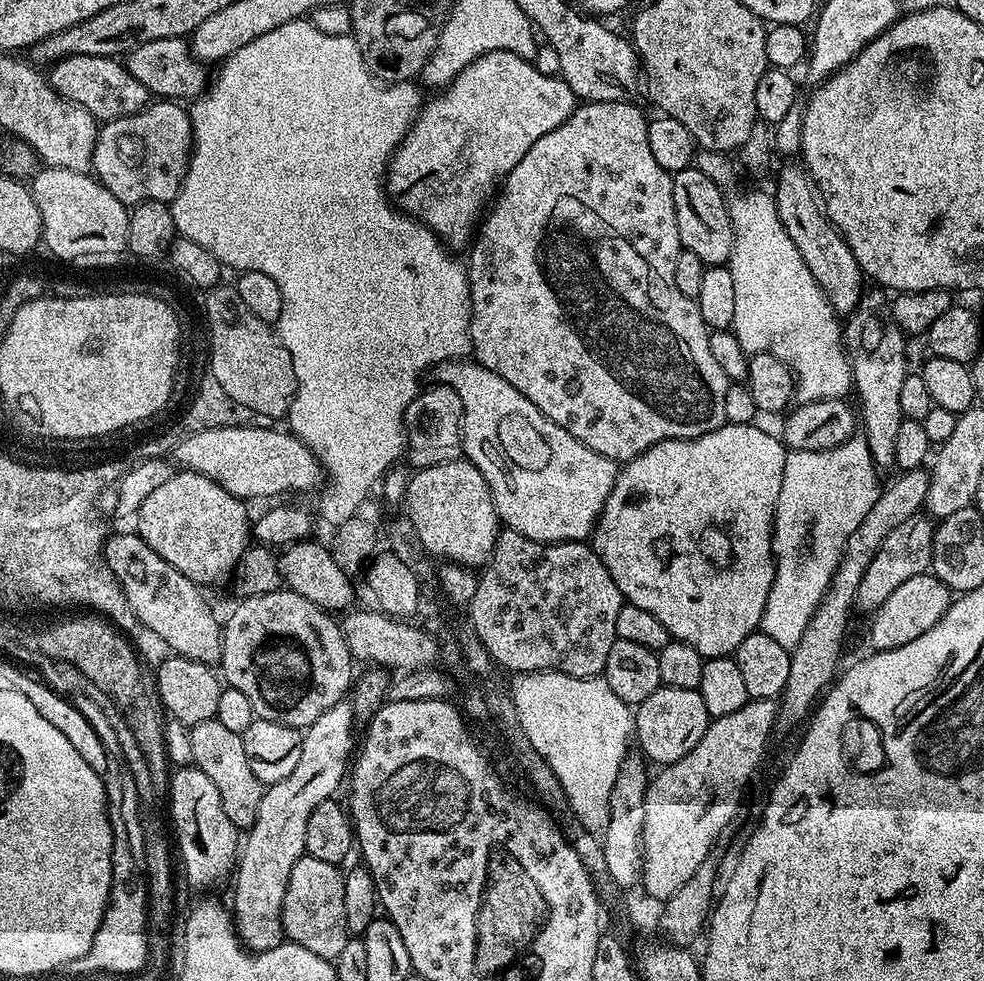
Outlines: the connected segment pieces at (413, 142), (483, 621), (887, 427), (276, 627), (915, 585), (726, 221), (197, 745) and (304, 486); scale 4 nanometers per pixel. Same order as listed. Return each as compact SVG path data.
M510 52L482 54L458 73L443 91L433 96L436 97L429 104L427 101L421 107L420 111L417 112L416 119L408 127L408 132L405 134L403 142L396 147L396 152L388 162L386 169L386 191L400 211L407 212L415 220L421 220L449 249L467 249L470 241L473 239L474 233L477 231L478 221L481 219L486 205L493 199L498 185L503 181L505 176L510 174L510 170L514 170L514 166L518 166L518 162L522 162L522 158L526 158L526 150L530 150L530 146L534 146L534 142L538 142L538 138L542 138L542 134L550 134L550 130L562 126L562 122L566 122L566 118L570 118L570 114L578 106L578 97L574 95L570 90L570 86L566 86L566 82L561 80L559 76L542 74L532 65L531 60L524 60L518 54Z
M504 530L496 537L496 544L492 547L492 557L488 559L487 564L483 565L476 581L474 598L470 605L470 611L472 611L470 627L478 634L482 646L486 646L492 661L501 669L509 668L509 673L561 672L574 678L600 676L606 666L606 657L610 654L610 646L614 646L614 642L617 640L618 610L622 610L624 603L626 603L624 595L618 590L618 586L614 586L614 578L610 578L610 570L606 570L606 566L601 562L599 554L591 543L563 540L557 544L540 544L537 540L531 540L517 532Z
M865 291L856 308L843 321L842 339L848 364L852 367L854 396L860 399L858 420L862 425L862 437L877 469L884 470L891 469L896 463L894 438L898 438L902 419L902 382L910 375L910 357L906 351L904 331L892 317L889 297L883 291L875 291Z
M277 590L266 594L258 594L257 596L241 599L239 603L240 605L229 614L228 621L225 619L222 624L218 668L226 681L227 687L237 688L242 690L242 694L246 694L250 706L254 706L254 714L257 718L303 730L310 727L322 714L326 714L326 710L330 710L330 706L334 706L334 702L343 700L349 695L354 684L354 672L352 676L354 657L351 650L346 646L346 638L342 634L339 623L325 609L320 608L314 602L310 602L310 598L302 598L302 594L291 590Z
M925 574L918 578L910 578L902 582L877 612L871 613L872 625L868 628L868 640L877 652L894 650L898 646L906 646L906 642L914 642L918 634L926 634L930 626L937 624L948 612L948 606L954 599L953 593L931 574Z
M689 166L672 173L674 214L678 218L678 238L683 251L698 254L706 266L727 265L734 246L734 230L728 213L725 189L715 184L698 167Z
M207 720L191 725L190 750L192 764L214 782L218 790L218 798L222 798L222 810L226 810L226 818L237 830L247 830L258 818L258 806L262 806L265 784L254 778L254 770L250 770L250 761L246 759L246 746L243 735L222 726L217 720Z
M215 428L193 432L175 445L175 463L218 482L222 490L245 502L260 500L263 496L280 496L283 492L319 489L322 477L319 460L291 431L279 432L278 428Z

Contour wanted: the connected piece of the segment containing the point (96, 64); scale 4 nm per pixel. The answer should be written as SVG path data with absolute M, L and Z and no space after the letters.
M78 54L56 61L47 69L48 85L70 102L82 106L98 122L117 120L141 112L150 103L150 93L119 59L110 56Z

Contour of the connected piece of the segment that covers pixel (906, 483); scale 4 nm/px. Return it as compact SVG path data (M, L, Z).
M927 467L896 474L900 476L894 477L889 484L887 481L881 487L874 506L870 506L866 518L858 522L858 530L850 534L838 570L822 602L818 602L818 610L814 610L814 618L810 618L810 626L806 626L806 634L802 634L802 642L798 642L798 646L791 649L790 678L786 678L784 691L778 697L778 724L781 729L792 728L800 723L803 725L809 719L813 709L817 707L822 693L833 681L837 671L836 662L844 644L844 627L848 624L848 615L854 612L858 585L862 583L862 574L866 574L866 566L870 566L870 562L883 546L886 534L890 534L894 526L906 522L906 518L917 515L924 508L926 490L930 490L928 474Z

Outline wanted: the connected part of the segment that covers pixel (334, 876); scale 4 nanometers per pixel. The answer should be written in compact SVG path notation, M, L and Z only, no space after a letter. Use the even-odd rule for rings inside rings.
M307 854L294 862L281 910L285 937L291 943L310 950L310 954L318 954L324 960L335 961L342 946L346 946L350 939L346 926L343 885L344 872L337 865L321 862L319 858Z

